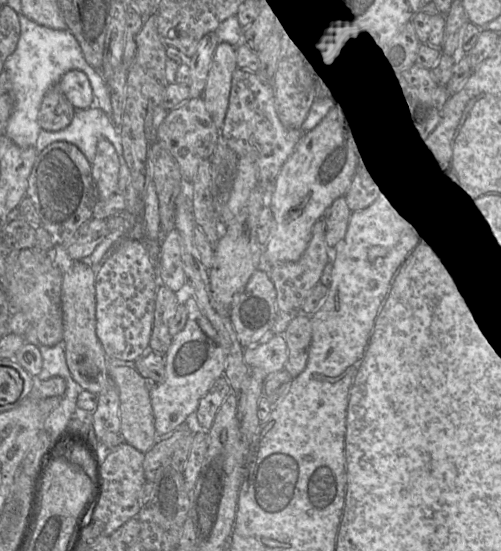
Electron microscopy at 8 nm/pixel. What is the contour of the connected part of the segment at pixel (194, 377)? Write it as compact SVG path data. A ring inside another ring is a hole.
M194 295L183 296L188 317L184 328L173 337L172 343L165 352L165 378L159 384L150 384L150 399L155 419L155 429L160 437L166 437L179 426L190 421L195 414L200 400L207 394L225 370L225 355L221 341L210 321L201 313Z

